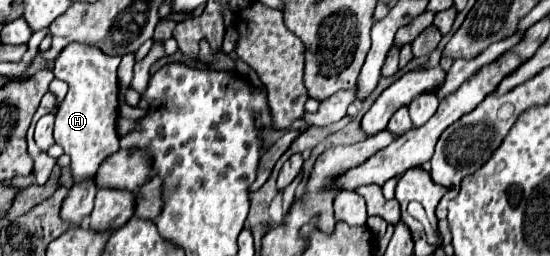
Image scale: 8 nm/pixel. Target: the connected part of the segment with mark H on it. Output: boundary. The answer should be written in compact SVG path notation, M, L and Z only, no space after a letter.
M69 44L59 52L59 58L55 58L55 76L69 84L69 92L55 114L55 142L71 156L75 182L93 178L103 158L119 150L119 62L121 56L107 56L93 44Z

